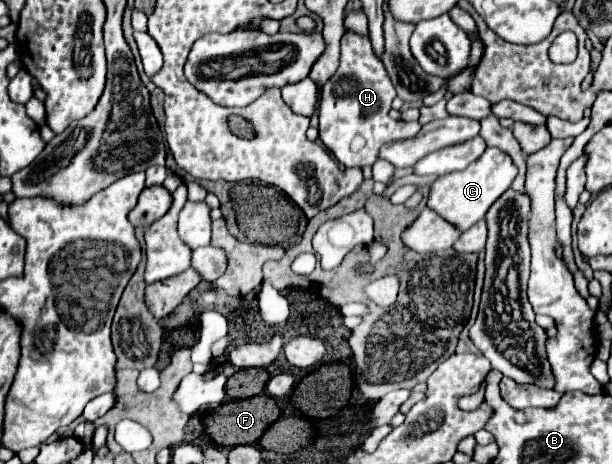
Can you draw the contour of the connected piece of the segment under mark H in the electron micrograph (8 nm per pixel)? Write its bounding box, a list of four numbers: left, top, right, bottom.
[320,32,418,168]

